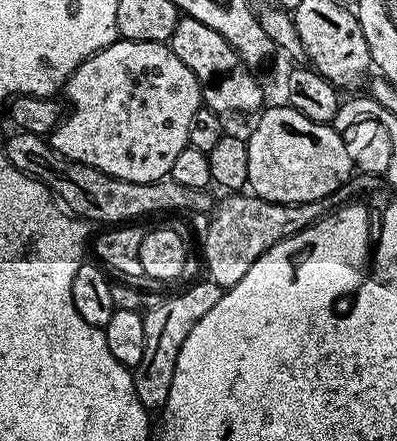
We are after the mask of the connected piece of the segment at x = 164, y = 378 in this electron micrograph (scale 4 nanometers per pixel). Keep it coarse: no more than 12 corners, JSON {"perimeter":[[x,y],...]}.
{"perimeter":[[211,280],[144,314],[146,344],[132,370],[145,410],[170,396],[190,328],[218,304]]}

